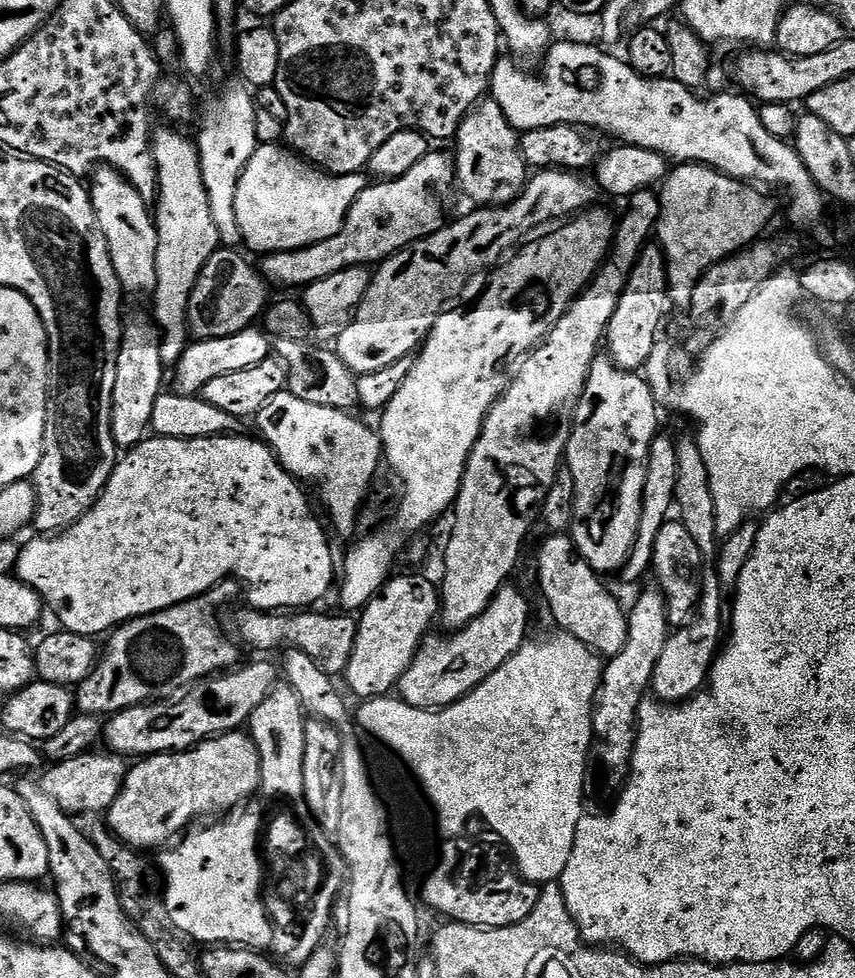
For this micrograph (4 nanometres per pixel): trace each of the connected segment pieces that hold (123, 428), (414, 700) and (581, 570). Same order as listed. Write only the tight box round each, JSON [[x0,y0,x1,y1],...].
[[112,315,166,450],[398,586,532,710],[538,533,629,658]]

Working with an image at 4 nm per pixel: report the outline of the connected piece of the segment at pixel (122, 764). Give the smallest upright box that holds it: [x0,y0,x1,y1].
[42,750,130,818]

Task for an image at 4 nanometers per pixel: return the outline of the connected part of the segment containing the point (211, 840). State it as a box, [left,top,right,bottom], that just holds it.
[162,808,270,949]

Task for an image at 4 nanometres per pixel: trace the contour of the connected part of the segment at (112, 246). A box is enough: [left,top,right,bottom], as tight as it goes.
[91,166,158,293]

